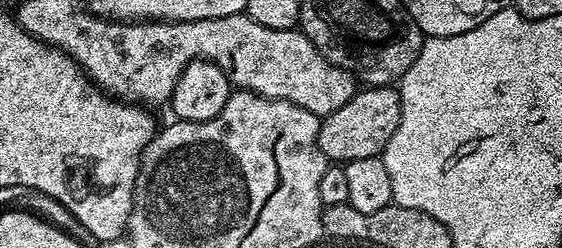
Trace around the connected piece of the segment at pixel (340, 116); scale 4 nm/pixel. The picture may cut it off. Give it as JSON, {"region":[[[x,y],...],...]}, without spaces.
{"region":[[[391,86],[360,89],[349,100],[349,104],[341,104],[337,112],[322,115],[319,123],[319,147],[325,157],[335,164],[380,157],[389,144],[389,136],[397,132],[400,118],[401,100],[398,89]]]}

